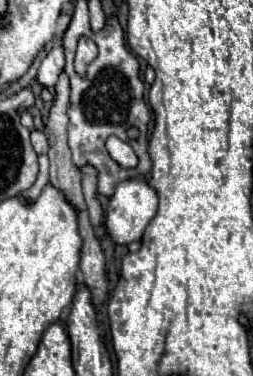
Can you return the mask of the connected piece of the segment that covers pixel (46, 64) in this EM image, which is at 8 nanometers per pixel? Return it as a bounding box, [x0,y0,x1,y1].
[37,46,65,88]

